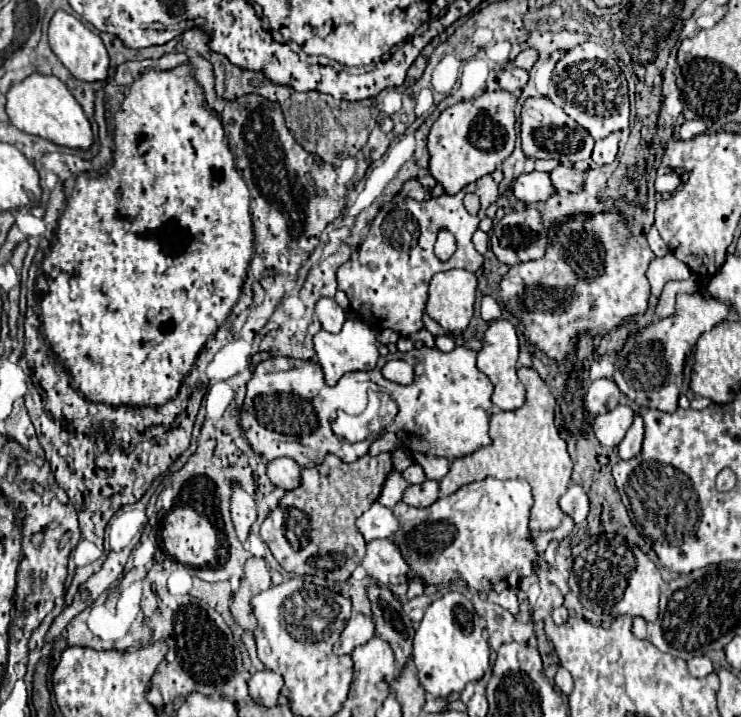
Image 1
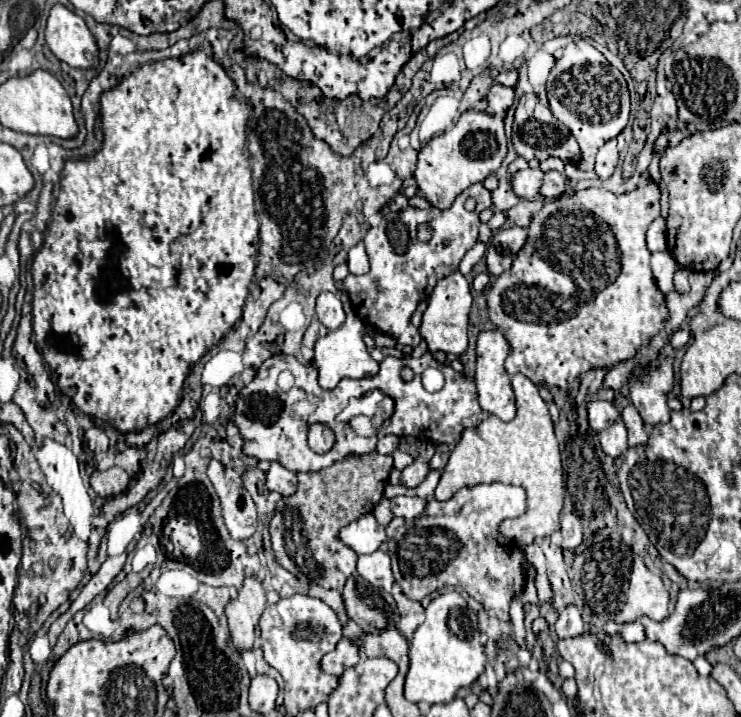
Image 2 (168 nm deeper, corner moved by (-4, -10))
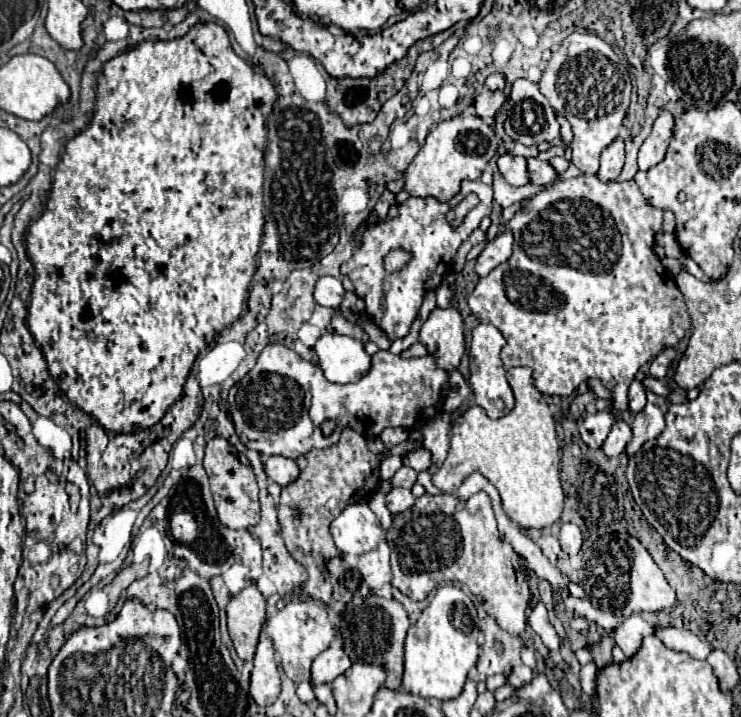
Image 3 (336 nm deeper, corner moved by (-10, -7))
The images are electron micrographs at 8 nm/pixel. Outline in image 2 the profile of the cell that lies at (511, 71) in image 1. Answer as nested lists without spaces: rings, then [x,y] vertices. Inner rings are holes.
[[[492,84],[488,94],[486,94],[486,102],[488,102],[486,112],[490,116],[500,116],[502,118],[514,102],[514,90],[506,88],[506,86],[500,86],[500,84]]]

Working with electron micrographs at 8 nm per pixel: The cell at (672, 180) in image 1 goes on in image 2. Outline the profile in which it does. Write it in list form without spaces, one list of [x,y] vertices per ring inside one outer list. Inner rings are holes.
[[[646,184],[646,186],[640,186],[640,188],[636,188],[632,192],[624,192],[624,194],[612,194],[610,190],[604,190],[604,188],[584,188],[584,190],[572,192],[570,196],[564,194],[556,200],[544,202],[542,210],[530,218],[530,224],[526,228],[528,240],[526,240],[524,248],[516,254],[512,268],[508,272],[502,272],[486,290],[490,320],[492,320],[492,324],[496,324],[498,330],[502,328],[502,332],[510,344],[510,356],[504,362],[504,368],[510,376],[514,376],[516,372],[522,372],[538,386],[544,384],[548,388],[550,386],[568,388],[568,384],[572,384],[582,372],[588,372],[594,368],[614,368],[616,364],[634,358],[638,348],[650,344],[652,336],[656,336],[664,328],[664,322],[668,320],[666,300],[664,300],[664,294],[658,290],[656,280],[652,276],[650,252],[646,248],[646,230],[658,216],[660,216],[660,190],[654,184]]]

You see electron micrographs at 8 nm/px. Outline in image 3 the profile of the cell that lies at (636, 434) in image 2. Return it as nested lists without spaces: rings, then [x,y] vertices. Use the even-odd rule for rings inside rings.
[[[634,379],[634,383],[630,385],[630,413],[632,415],[638,415],[642,411],[642,407],[646,405],[646,393],[644,393],[644,387],[640,381]]]

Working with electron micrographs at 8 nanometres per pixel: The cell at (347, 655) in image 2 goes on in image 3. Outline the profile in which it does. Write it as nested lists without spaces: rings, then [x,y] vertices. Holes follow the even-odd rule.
[[[334,641],[326,651],[322,651],[312,663],[312,683],[332,683],[352,665],[350,657],[344,653],[342,645]]]

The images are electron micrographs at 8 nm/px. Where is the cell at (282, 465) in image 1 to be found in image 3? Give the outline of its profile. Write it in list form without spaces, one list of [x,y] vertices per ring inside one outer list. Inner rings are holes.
[[[282,455],[268,457],[266,463],[264,463],[264,467],[266,467],[266,475],[268,475],[274,483],[278,483],[278,485],[282,485],[282,487],[294,483],[294,481],[300,477],[300,469],[298,469],[296,461],[288,459],[288,457],[282,457]]]

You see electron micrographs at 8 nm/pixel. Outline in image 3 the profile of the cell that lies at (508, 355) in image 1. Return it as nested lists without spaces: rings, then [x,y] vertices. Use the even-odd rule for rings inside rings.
[[[480,323],[472,329],[472,345],[470,345],[470,387],[474,393],[476,405],[486,409],[486,413],[494,419],[508,415],[514,409],[514,393],[506,381],[506,369],[500,359],[500,351],[506,345],[504,335],[490,323]]]

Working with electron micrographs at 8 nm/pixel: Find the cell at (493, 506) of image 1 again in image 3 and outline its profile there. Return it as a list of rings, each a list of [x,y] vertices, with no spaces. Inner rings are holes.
[[[480,491],[472,495],[470,499],[466,499],[462,509],[458,507],[458,503],[460,499],[456,495],[424,493],[422,497],[416,499],[414,509],[394,515],[392,531],[390,529],[386,531],[386,541],[392,549],[392,575],[394,575],[392,585],[400,589],[404,595],[408,595],[410,599],[424,601],[428,593],[436,587],[436,583],[460,581],[470,587],[470,591],[476,595],[484,611],[490,617],[494,617],[502,629],[506,629],[512,635],[520,635],[526,629],[526,607],[530,603],[530,589],[528,589],[522,559],[512,549],[512,545],[500,537],[500,531],[496,527],[496,515],[488,493]]]

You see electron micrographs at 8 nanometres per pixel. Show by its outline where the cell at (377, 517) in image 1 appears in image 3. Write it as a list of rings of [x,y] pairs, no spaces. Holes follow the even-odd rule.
[[[352,503],[332,521],[330,533],[344,555],[362,555],[378,547],[384,529],[366,503]]]

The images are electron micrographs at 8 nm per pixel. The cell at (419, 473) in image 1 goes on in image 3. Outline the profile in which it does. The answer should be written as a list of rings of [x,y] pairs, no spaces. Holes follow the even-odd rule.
[[[402,467],[402,469],[398,469],[398,473],[392,477],[392,487],[406,487],[406,489],[410,489],[414,483],[416,483],[416,479],[418,479],[418,473],[412,469],[412,467]]]

